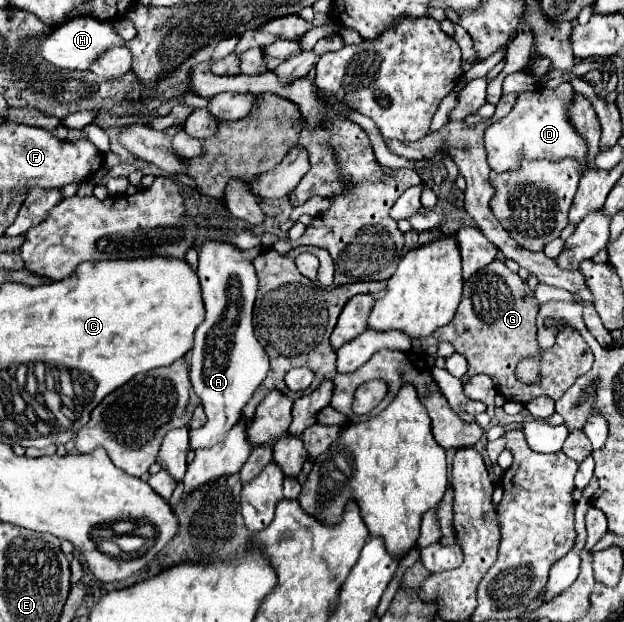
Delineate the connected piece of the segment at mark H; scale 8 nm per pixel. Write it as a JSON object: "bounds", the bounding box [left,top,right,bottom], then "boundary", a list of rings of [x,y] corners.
{"bounds":[40,16,124,70],"boundary":[[[78,16],[76,20],[70,20],[64,26],[58,26],[54,32],[40,36],[40,56],[58,66],[58,68],[78,68],[88,70],[88,66],[110,46],[122,46],[124,40],[116,34],[114,26],[110,22],[96,20],[92,16]]]}

